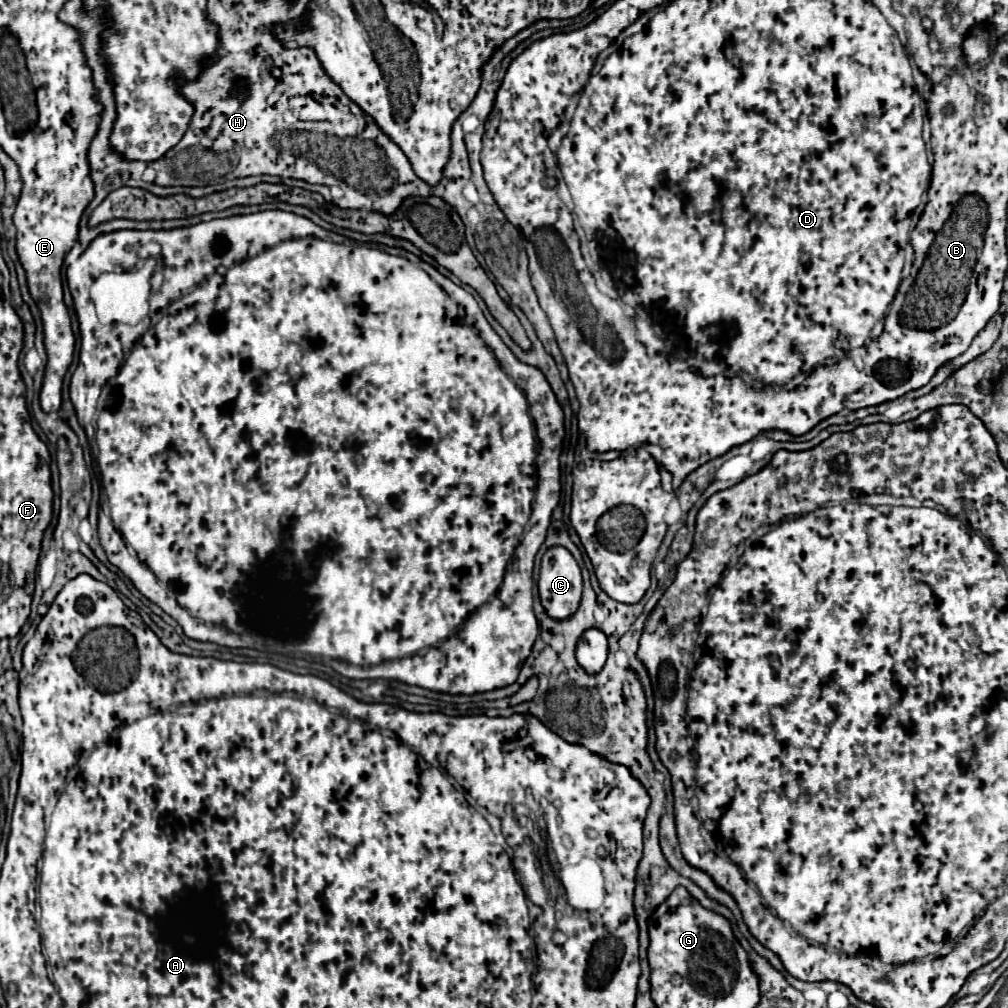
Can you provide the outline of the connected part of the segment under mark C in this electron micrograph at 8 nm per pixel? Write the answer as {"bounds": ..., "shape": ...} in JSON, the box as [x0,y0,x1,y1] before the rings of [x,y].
{"bounds":[539,547,581,619],"shape":[[[549,547],[541,559],[539,597],[553,619],[571,617],[581,601],[581,569],[573,555],[561,547]]]}

